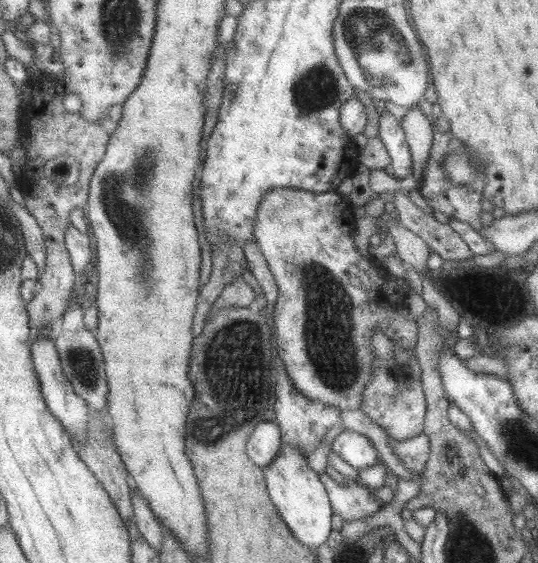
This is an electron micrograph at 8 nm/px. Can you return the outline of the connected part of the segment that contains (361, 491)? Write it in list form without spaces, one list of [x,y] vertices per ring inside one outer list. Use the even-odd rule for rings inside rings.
[[[325,472],[317,476],[325,487],[331,511],[340,517],[342,524],[368,518],[382,506],[374,501],[369,487],[357,485],[354,480],[345,478],[345,482],[339,484]]]

